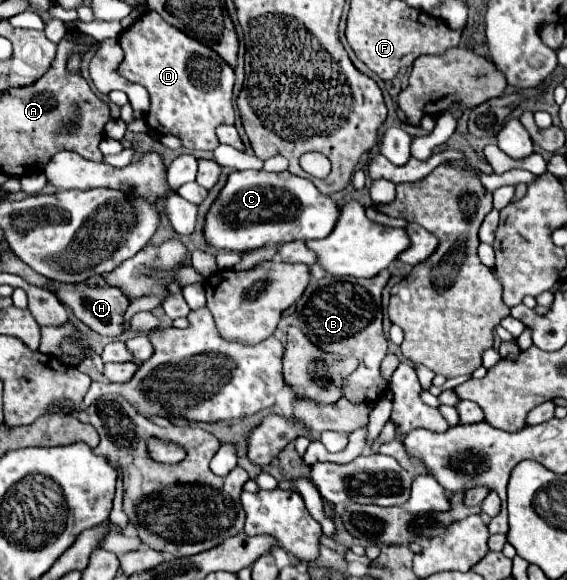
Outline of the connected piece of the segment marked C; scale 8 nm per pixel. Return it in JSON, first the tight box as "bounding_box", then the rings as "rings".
{"bounding_box":[204,171,340,253],"rings":[[[234,171],[206,213],[204,239],[218,251],[238,253],[260,249],[266,243],[280,245],[296,239],[322,239],[334,229],[338,211],[340,207],[304,177],[288,171]]]}

